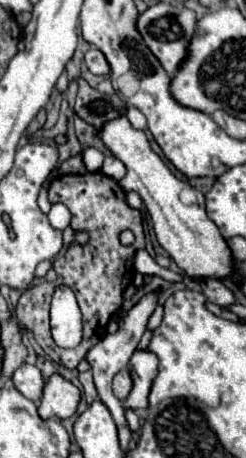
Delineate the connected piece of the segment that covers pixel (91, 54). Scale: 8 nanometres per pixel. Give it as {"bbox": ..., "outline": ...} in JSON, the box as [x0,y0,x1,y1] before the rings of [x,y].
{"bbox":[85,48,111,76],"outline":[[[91,48],[91,50],[85,54],[85,64],[87,64],[87,68],[89,68],[93,74],[97,74],[97,76],[109,76],[109,72],[111,72],[105,56],[103,56],[101,50],[97,50],[97,48]]]}

